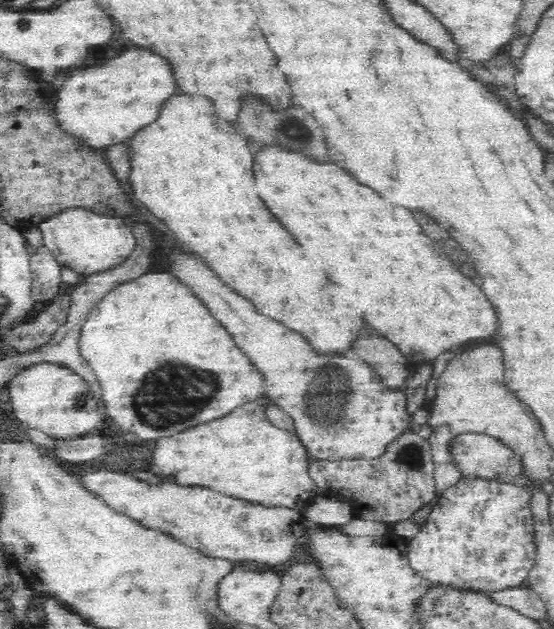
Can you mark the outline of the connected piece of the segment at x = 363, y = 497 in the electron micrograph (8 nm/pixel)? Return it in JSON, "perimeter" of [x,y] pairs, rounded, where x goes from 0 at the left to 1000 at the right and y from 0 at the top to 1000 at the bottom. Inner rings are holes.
{"perimeter":[[[742,684],[720,690],[682,728],[614,728],[614,731],[560,731],[558,758],[576,777],[606,787],[621,777],[626,800],[643,820],[708,836],[715,828],[740,825],[785,790],[787,765],[774,703]]]}

